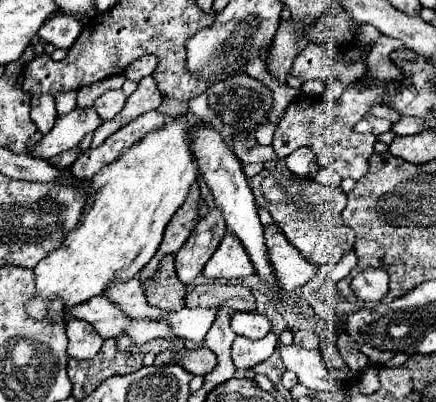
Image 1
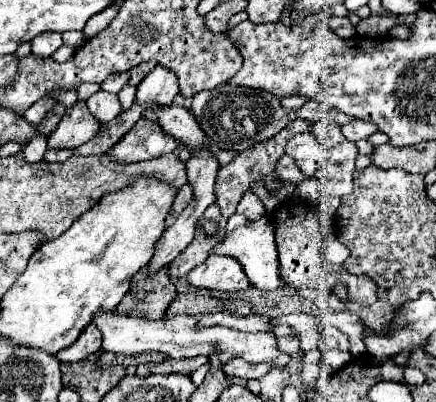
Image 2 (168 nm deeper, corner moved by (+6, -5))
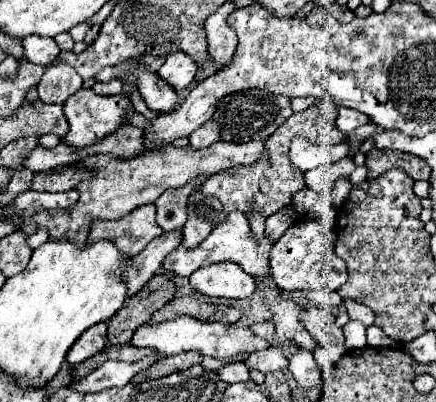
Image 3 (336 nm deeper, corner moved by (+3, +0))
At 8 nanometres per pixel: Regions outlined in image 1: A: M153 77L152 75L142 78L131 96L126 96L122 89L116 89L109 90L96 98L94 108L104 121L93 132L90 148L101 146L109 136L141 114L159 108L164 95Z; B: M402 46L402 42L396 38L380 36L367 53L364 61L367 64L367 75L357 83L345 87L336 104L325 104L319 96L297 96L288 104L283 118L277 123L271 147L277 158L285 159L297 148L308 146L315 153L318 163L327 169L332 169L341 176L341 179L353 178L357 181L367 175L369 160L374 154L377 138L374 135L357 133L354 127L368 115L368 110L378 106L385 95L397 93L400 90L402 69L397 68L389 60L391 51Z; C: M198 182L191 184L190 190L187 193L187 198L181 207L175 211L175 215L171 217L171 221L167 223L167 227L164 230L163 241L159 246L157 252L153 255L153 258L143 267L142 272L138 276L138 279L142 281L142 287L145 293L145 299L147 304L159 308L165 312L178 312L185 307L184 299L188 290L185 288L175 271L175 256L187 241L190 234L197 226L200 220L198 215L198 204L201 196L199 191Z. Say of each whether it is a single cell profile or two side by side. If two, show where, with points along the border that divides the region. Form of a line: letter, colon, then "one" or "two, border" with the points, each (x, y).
A: two, border (128, 96), (122, 108), (108, 120), (104, 121)
B: one
C: two, border (173, 253), (167, 253), (158, 262), (154, 273), (142, 281)

